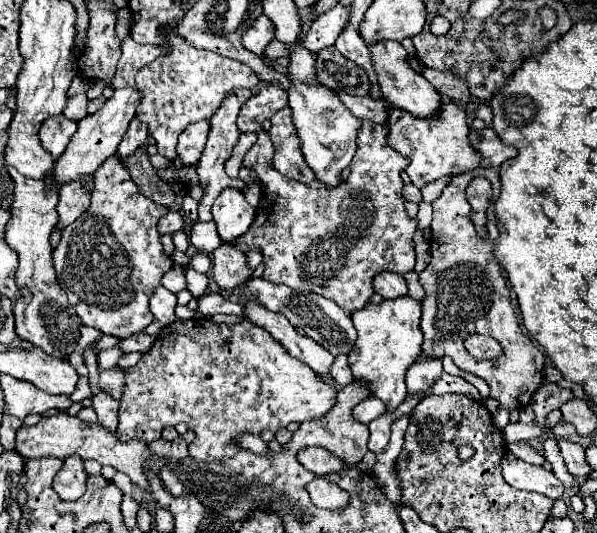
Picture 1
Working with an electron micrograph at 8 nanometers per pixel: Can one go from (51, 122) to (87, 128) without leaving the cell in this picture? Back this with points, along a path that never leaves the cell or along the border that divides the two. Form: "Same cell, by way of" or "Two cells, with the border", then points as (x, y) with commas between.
Two cells, with the border (55, 160), (58, 160), (64, 154), (70, 139), (72, 139), (77, 131), (78, 122)

